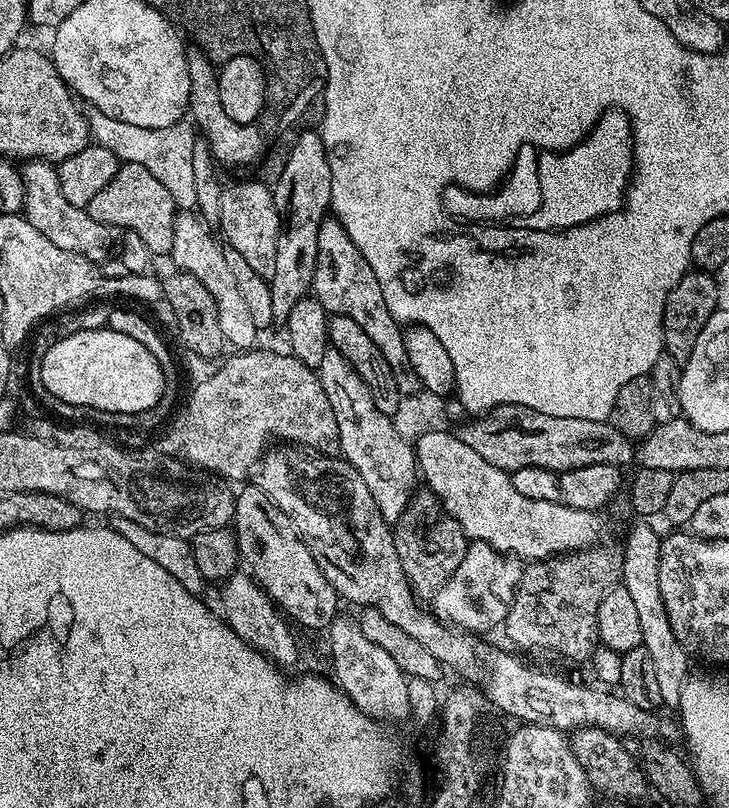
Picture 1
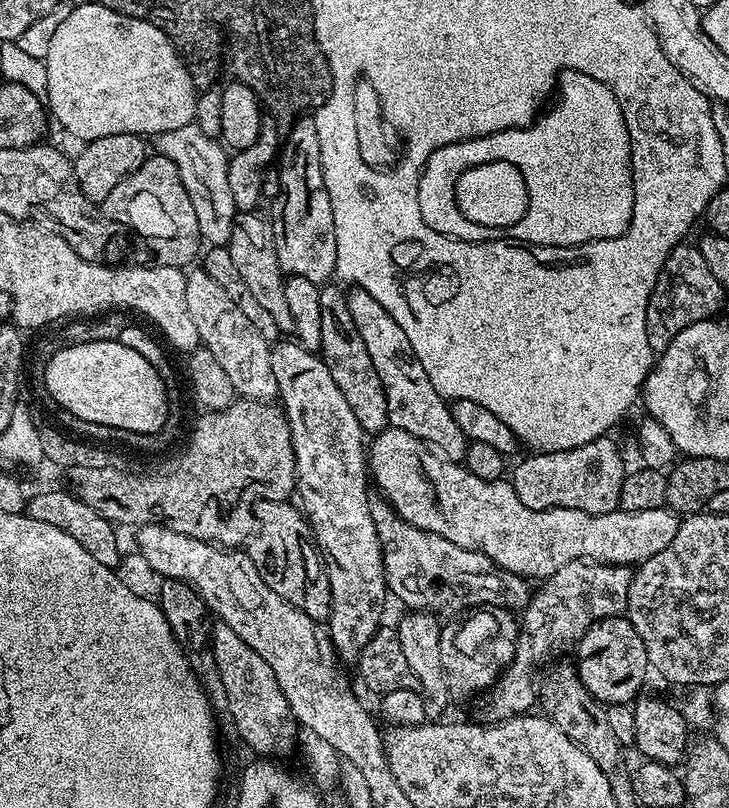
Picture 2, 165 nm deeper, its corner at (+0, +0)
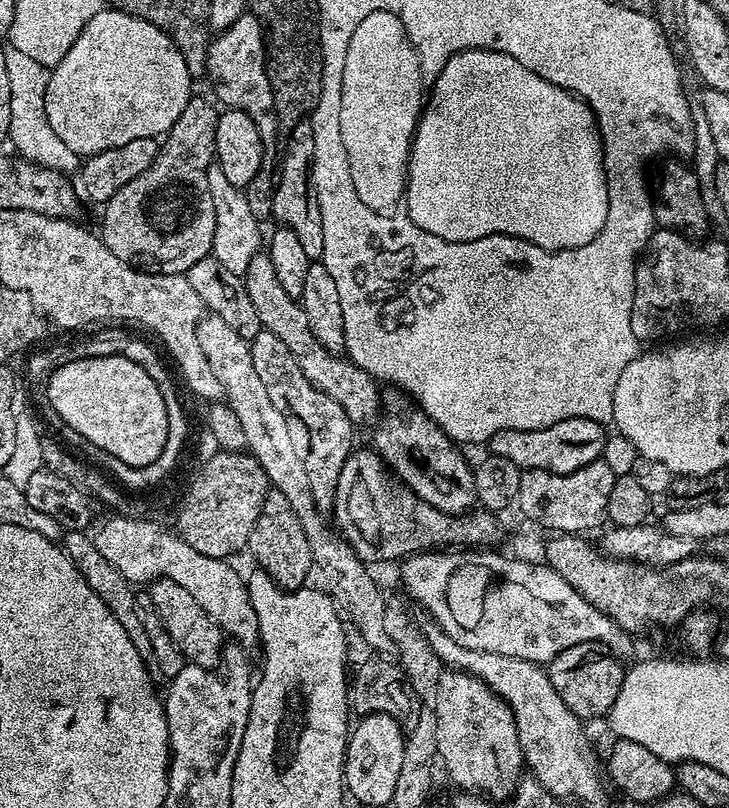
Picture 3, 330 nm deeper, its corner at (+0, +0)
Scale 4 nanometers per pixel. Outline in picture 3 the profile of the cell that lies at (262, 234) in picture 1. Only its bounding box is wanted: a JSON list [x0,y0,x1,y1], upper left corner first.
[242,254,382,426]

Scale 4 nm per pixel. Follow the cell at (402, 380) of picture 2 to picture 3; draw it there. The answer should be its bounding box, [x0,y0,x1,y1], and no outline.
[374,391,478,517]

